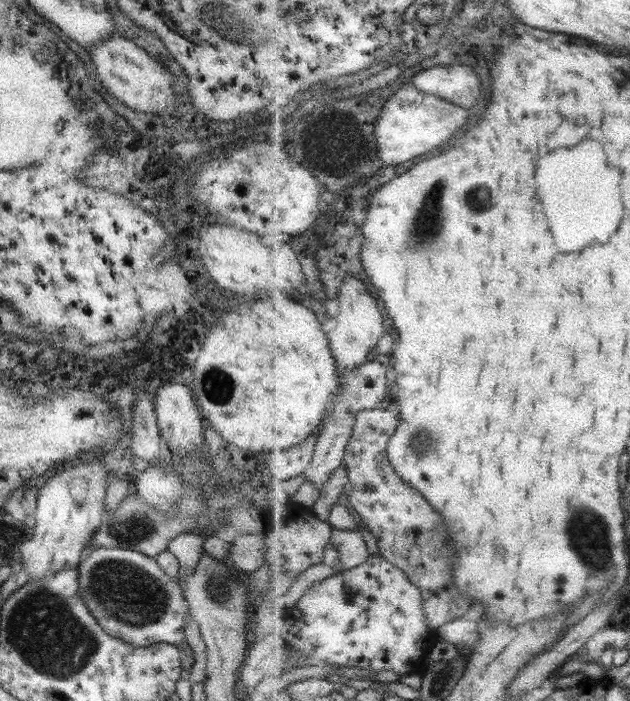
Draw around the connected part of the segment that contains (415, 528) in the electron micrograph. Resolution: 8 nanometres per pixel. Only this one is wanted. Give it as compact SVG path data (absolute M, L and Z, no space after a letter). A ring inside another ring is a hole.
M387 409L365 410L358 415L344 460L350 476L345 494L377 538L380 556L399 566L423 590L430 626L438 633L443 624L466 616L474 606L465 590L455 581L454 566L458 552L454 550L454 540L448 532L446 520L430 500L410 486L390 464L386 448L399 426L399 415Z

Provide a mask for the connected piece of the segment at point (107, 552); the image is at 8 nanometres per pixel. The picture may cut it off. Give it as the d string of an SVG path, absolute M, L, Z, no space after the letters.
M96 547L89 551L88 557L82 559L76 567L79 570L80 598L108 634L135 647L147 647L164 642L180 649L181 659L185 658L183 644L187 644L187 641L184 628L189 608L183 596L183 588L178 579L171 578L162 570L153 556L127 548Z

